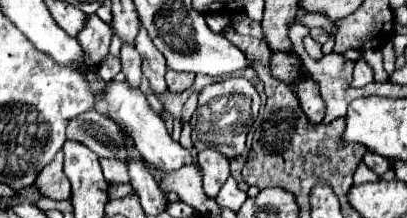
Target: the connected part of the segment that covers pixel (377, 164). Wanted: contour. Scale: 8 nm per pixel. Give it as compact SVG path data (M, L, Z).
M365 152L365 154L363 154L363 162L365 162L377 176L385 174L385 172L389 170L389 166L391 166L391 162L389 162L387 158L383 158L383 156L375 154L375 152Z

